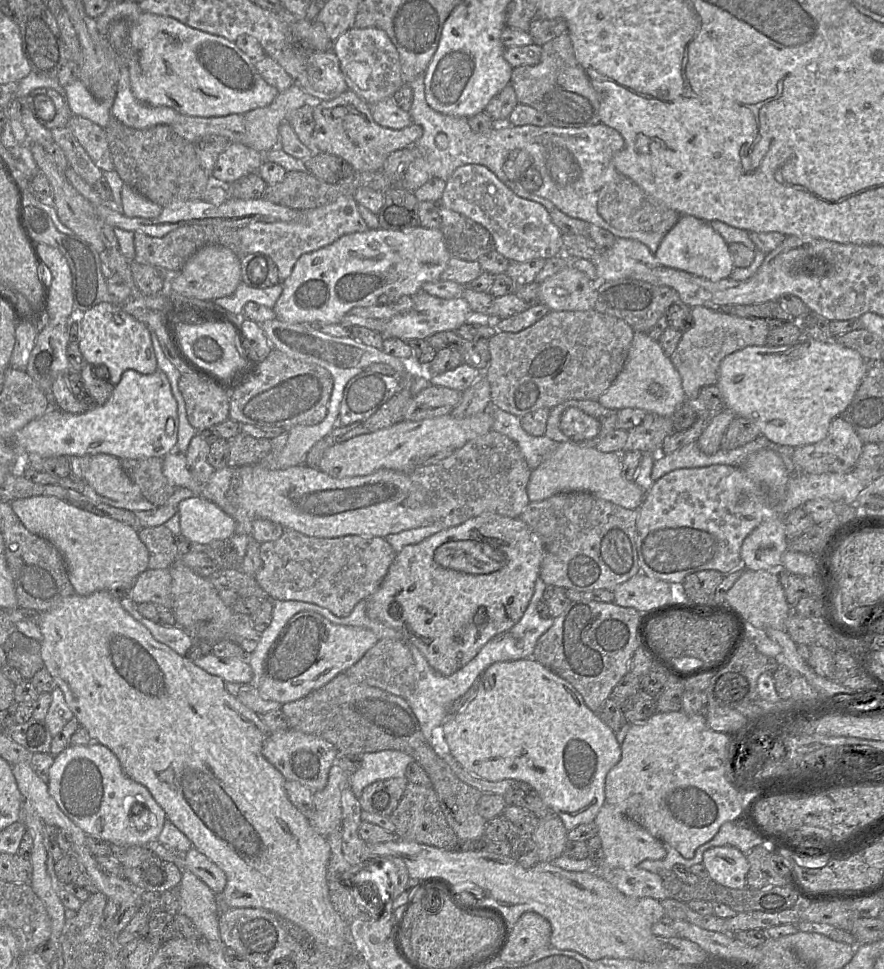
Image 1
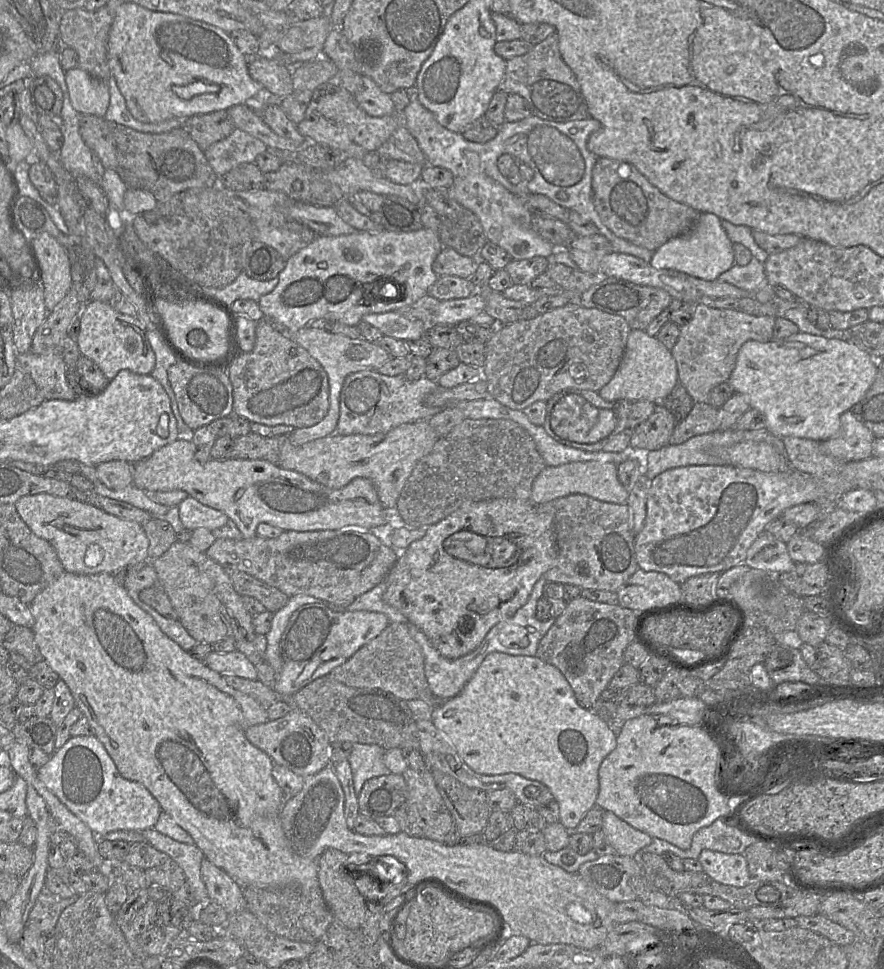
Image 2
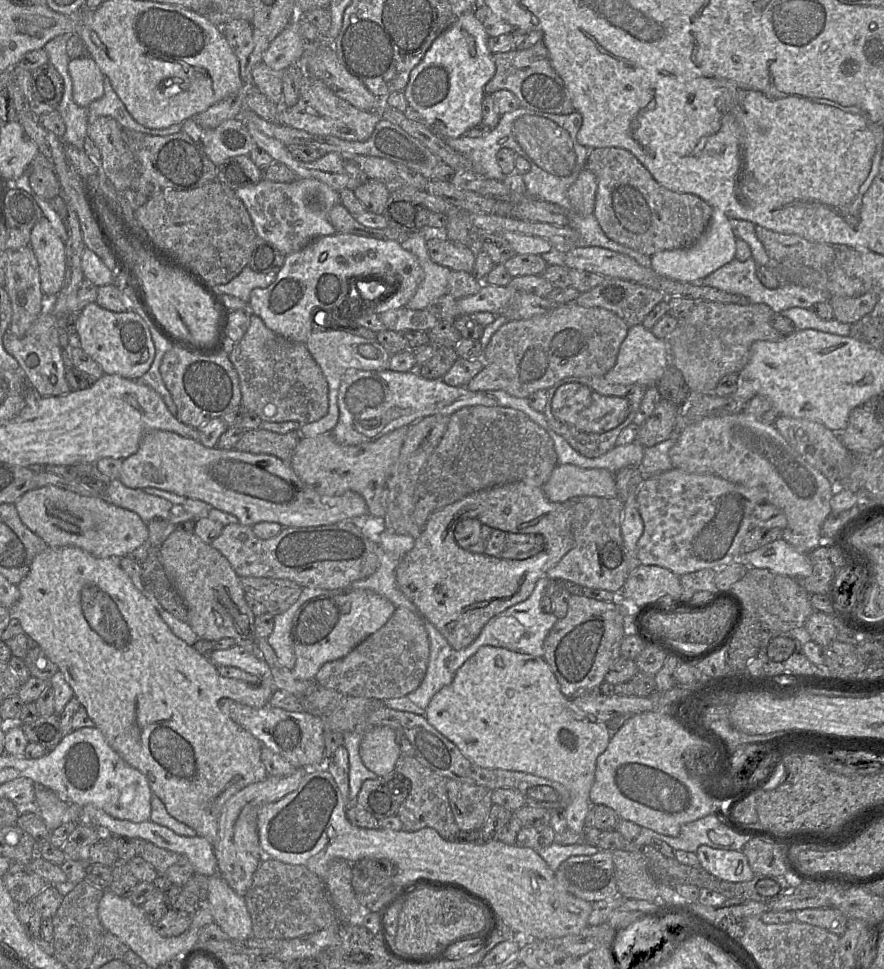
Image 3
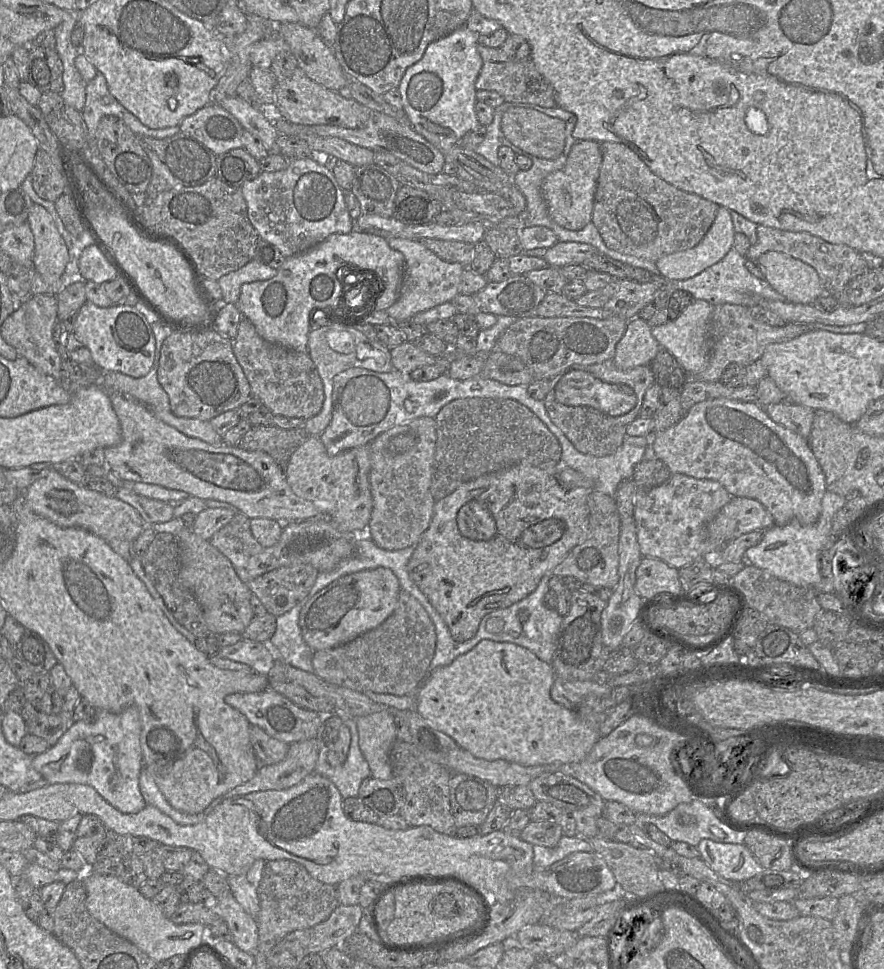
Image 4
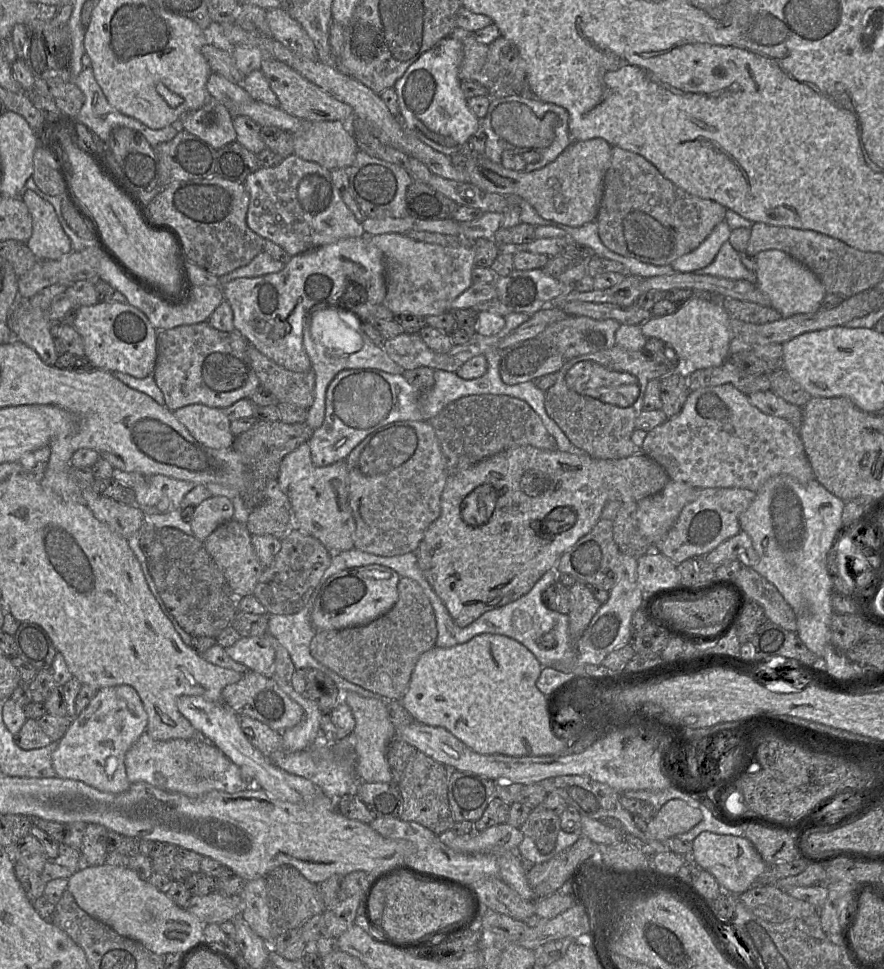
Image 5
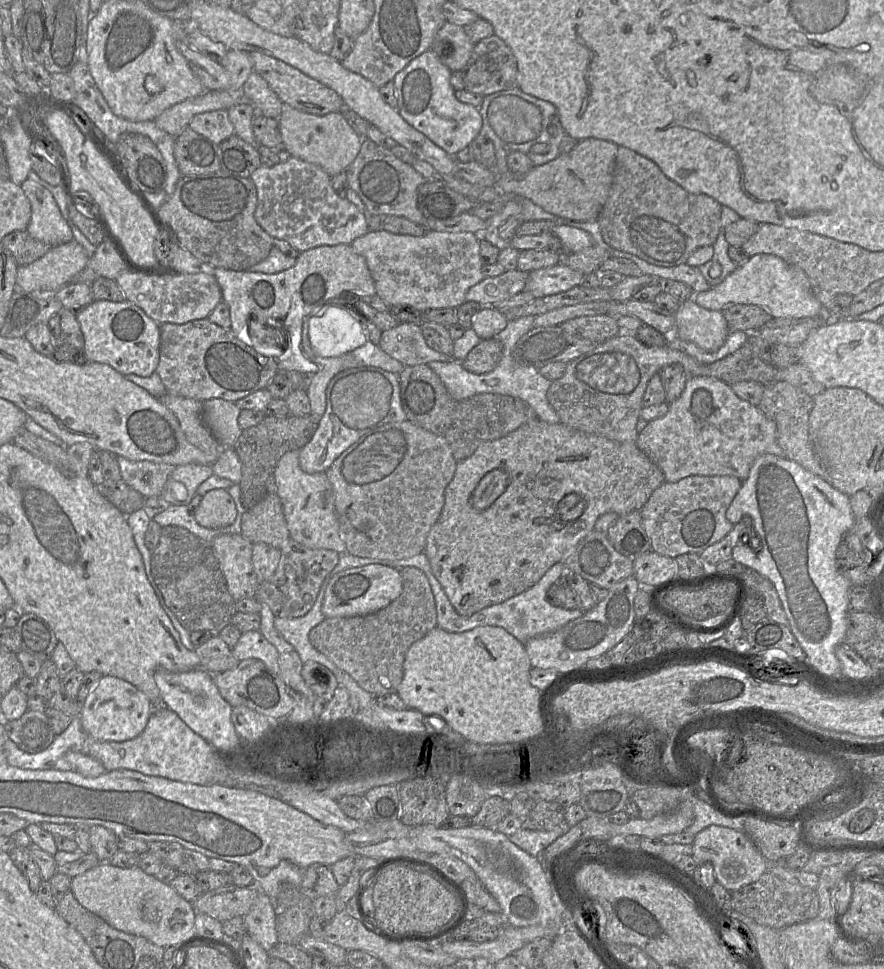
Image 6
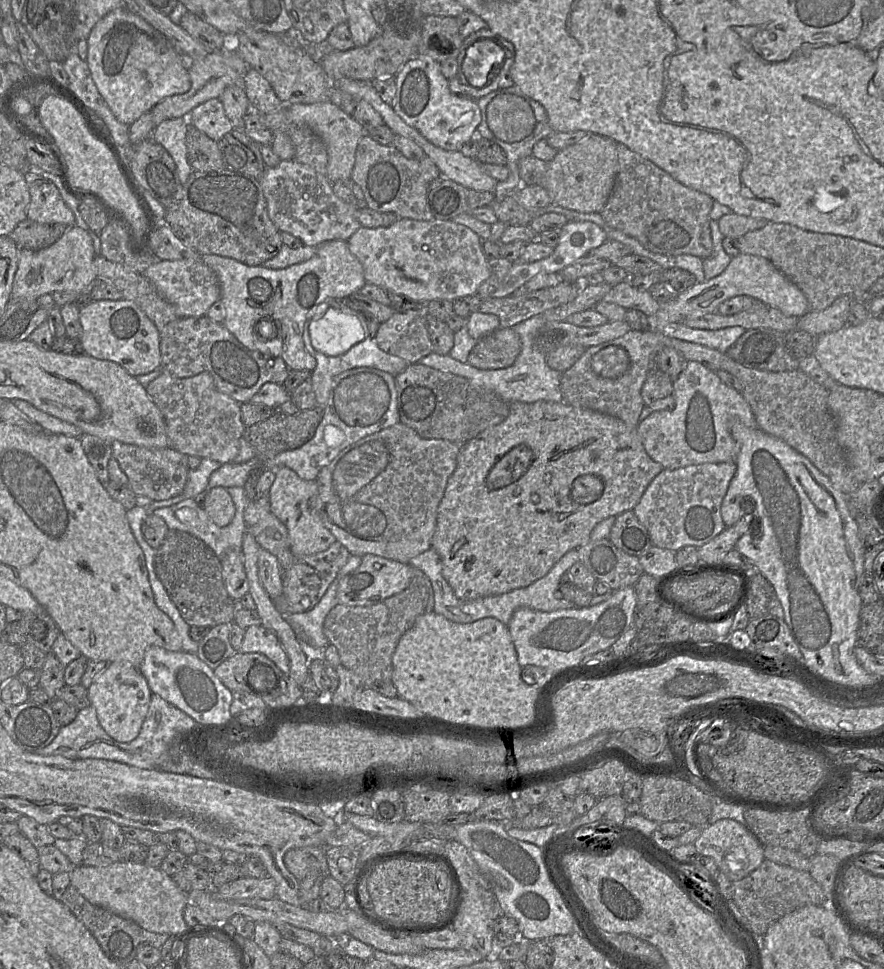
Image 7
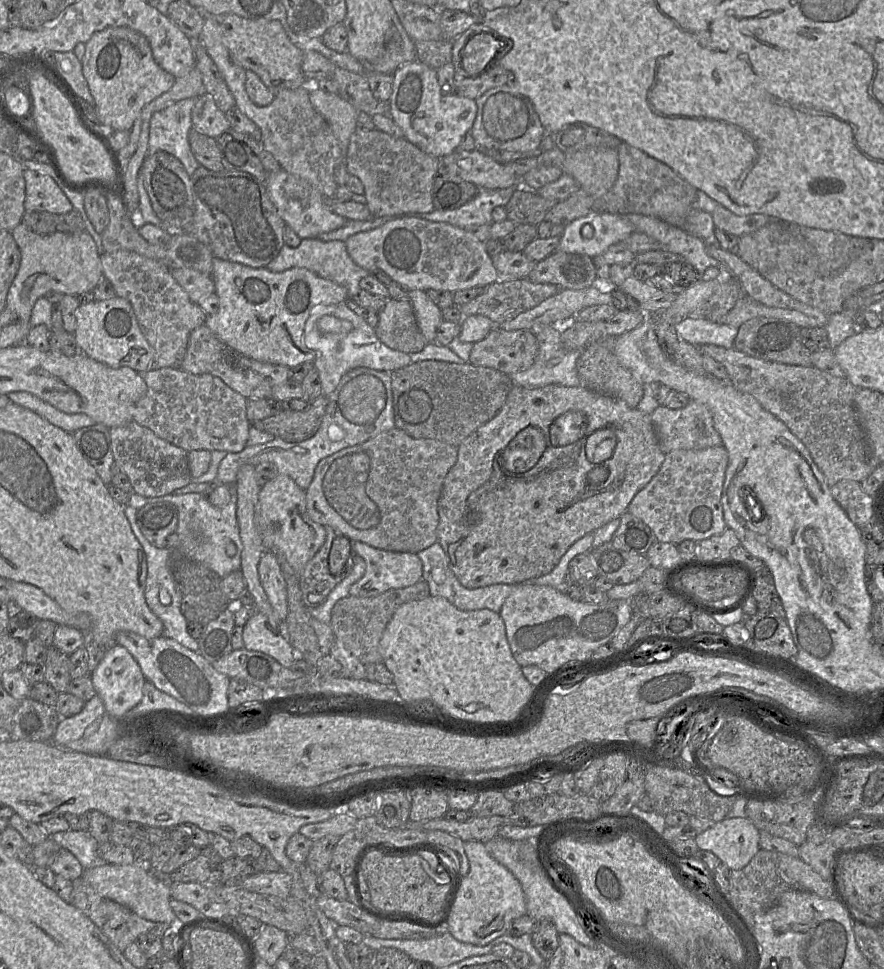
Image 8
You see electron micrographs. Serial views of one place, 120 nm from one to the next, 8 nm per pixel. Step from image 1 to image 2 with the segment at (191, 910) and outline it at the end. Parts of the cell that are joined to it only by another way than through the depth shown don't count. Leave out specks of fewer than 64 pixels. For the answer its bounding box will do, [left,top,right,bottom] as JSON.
[141,828,209,909]

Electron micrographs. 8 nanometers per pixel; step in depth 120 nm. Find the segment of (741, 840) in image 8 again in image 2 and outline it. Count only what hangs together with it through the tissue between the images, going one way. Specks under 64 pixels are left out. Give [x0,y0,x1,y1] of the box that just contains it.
[698,849,751,887]

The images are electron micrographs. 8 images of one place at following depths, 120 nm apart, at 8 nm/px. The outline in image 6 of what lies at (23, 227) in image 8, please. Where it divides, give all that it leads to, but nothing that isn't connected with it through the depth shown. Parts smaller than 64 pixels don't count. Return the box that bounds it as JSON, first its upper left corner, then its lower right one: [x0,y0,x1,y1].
[16,240,89,291]

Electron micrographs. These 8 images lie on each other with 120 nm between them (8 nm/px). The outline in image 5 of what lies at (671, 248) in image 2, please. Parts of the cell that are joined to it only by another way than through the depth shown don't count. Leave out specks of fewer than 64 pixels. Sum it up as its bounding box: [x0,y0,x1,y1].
[670,220,731,272]

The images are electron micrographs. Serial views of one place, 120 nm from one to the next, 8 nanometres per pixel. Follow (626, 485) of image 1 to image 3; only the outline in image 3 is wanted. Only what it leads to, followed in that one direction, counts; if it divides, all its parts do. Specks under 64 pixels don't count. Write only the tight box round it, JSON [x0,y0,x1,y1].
[542,464,617,502]

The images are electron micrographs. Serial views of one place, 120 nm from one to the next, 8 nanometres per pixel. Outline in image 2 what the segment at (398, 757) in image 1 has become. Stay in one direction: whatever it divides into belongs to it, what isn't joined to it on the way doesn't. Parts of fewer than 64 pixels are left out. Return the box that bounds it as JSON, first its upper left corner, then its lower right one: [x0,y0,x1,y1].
[348,744,391,799]

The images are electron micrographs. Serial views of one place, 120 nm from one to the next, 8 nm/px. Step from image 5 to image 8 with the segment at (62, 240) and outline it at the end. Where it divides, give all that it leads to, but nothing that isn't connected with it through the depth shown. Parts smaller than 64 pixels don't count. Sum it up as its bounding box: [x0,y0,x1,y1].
[24,169,73,214]

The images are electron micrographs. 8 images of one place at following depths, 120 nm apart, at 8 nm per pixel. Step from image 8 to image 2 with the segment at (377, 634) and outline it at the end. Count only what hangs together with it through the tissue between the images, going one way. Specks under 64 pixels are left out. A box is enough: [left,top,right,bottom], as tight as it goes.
[328,622,444,707]

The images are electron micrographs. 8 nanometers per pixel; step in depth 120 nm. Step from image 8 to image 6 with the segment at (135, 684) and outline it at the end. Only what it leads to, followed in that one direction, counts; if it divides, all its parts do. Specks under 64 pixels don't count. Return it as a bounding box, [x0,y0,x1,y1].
[80,676,153,742]

